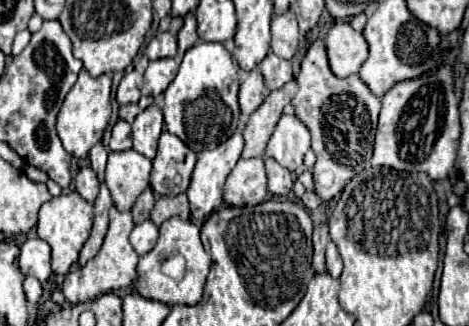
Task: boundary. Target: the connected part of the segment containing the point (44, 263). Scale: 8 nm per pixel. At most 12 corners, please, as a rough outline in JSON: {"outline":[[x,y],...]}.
{"outline":[[30,237],[20,247],[20,271],[44,283],[50,245]]}

